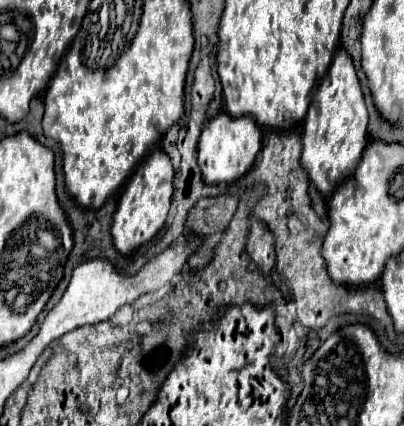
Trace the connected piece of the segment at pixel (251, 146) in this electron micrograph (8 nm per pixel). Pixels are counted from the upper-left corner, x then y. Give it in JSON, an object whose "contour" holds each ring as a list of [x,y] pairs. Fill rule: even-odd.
{"contour":[[[218,112],[210,122],[206,122],[198,138],[198,166],[202,170],[204,182],[224,184],[238,180],[242,174],[250,170],[260,148],[262,148],[262,130],[252,116],[230,118],[230,114],[226,112]]]}

